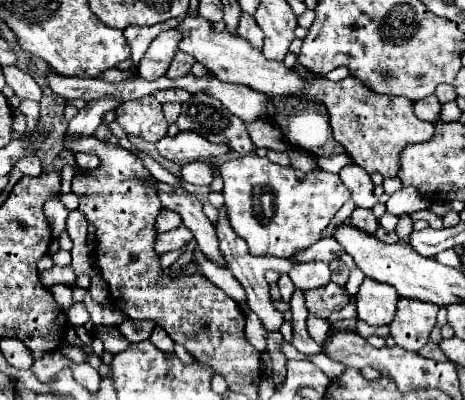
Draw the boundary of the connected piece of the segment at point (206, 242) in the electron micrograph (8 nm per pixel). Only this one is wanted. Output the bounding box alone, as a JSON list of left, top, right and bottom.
[155,182,227,268]

